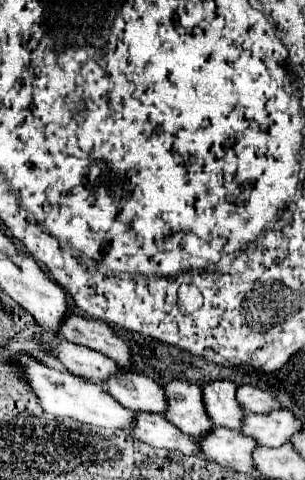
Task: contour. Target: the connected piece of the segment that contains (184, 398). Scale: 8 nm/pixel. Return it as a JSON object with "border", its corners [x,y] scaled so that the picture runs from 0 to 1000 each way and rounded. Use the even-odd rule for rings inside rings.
{"border":[[[561,792],[534,804],[548,821],[548,863],[534,863],[600,904],[659,908],[698,892],[672,863],[659,808],[607,792]]]}

